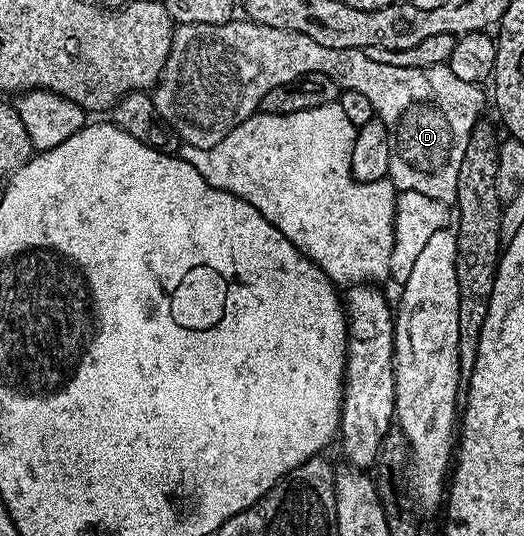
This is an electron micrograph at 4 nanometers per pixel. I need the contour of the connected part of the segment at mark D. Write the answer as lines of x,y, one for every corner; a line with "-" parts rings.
230,21
223,25
203,25
202,23
199,25
191,25
190,23
179,23
173,28
173,40
171,41
171,49
167,53
165,67
161,70
161,76
157,78
151,94
159,117
177,134
177,138
182,144
190,147
219,145
219,141
223,141
223,137
227,137
227,133
231,133
231,129
243,125
243,121
247,121
252,115
258,114
263,97
267,97
267,92
270,89
275,89
275,85
283,85
283,81
292,81
295,77
303,77
303,73
327,73
327,77
335,80
344,90
364,93
367,101
371,101
374,116
380,119
389,134
391,161
389,162
387,178
397,188
398,192
410,191
411,193
423,193
423,197
431,197
435,201
446,205
452,204
456,200
457,186
459,185
459,165
463,165
463,153
467,153
467,141
482,118
481,110
484,109
485,103
487,107
486,92
484,95
481,92
482,88
478,84
468,83
467,81
462,81
460,77
455,77
455,73
451,73
448,65
424,67
423,69
400,67
399,65
383,65
383,61
371,61
371,57
367,57
365,50
360,47
356,47
355,49
327,49
327,45
319,45
319,41
311,41
311,37
303,37
303,33
299,33
298,31
275,29
274,27
268,27
268,25
259,25
258,23
250,23
248,21
237,22

